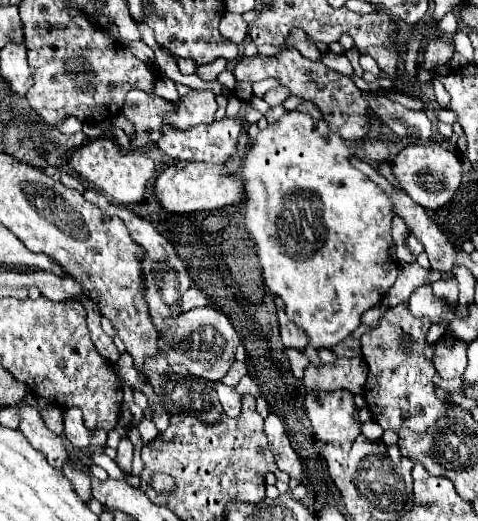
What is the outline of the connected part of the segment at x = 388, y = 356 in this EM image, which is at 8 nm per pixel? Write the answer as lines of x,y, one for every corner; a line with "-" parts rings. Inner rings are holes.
397,305
393,309
387,309
379,321
377,327
373,327
371,331
367,331
361,337
361,355
363,361
367,363
367,383
363,389
365,395
365,403
373,415
373,419
383,427
383,429
391,429
395,433
399,433
403,427
411,429
411,431
427,431
429,427
433,427
441,417
447,417
449,411
449,399
439,399
435,395
435,383
433,377
437,375
433,363
429,357
425,357
425,349
427,349
427,331
431,327
431,321
427,317
413,317
407,309
407,305

